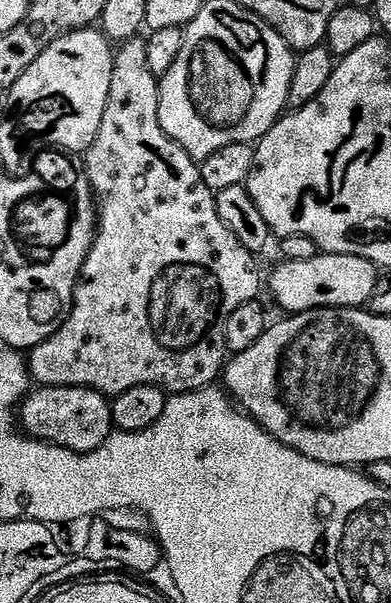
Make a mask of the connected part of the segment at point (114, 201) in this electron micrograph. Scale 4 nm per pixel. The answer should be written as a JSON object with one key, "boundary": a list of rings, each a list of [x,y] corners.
{"boundary":[[[137,35],[130,41],[125,41],[115,50],[112,58],[112,74],[110,75],[110,95],[106,99],[106,111],[102,115],[102,127],[98,127],[98,135],[94,143],[83,154],[83,172],[86,174],[92,195],[96,198],[96,238],[92,241],[90,251],[86,255],[86,263],[80,272],[80,282],[76,284],[76,294],[72,300],[72,310],[62,323],[62,327],[50,339],[38,343],[27,354],[28,371],[31,380],[37,386],[53,385],[54,387],[87,387],[111,399],[122,395],[122,391],[130,391],[130,387],[153,385],[164,390],[169,395],[177,393],[193,393],[195,389],[206,389],[212,381],[221,376],[226,364],[224,348],[224,320],[234,311],[234,307],[242,307],[242,303],[250,303],[261,295],[262,277],[256,270],[257,258],[248,252],[234,235],[230,235],[230,227],[218,219],[216,194],[200,174],[200,166],[192,160],[178,143],[171,141],[162,131],[162,123],[158,115],[160,102],[160,83],[150,71],[150,63],[146,60],[145,38]]]}

